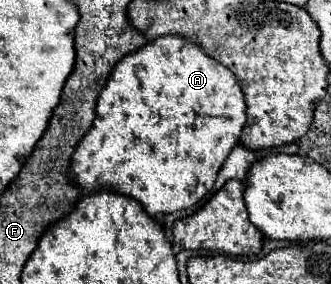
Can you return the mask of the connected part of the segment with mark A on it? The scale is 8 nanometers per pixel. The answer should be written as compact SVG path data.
M160 37L158 41L146 43L138 53L128 53L126 57L122 57L122 61L118 61L118 65L114 67L114 73L110 73L110 81L106 83L106 89L102 89L102 93L98 97L96 119L94 119L90 131L80 141L80 145L78 145L76 153L74 153L74 163L72 163L74 179L88 193L90 191L98 191L102 187L108 187L108 189L114 189L116 193L128 195L128 197L136 199L138 203L142 203L146 213L152 215L152 217L158 217L158 215L164 215L164 213L182 211L186 207L196 205L204 195L210 193L210 189L214 187L216 175L218 175L220 167L224 165L228 153L240 141L244 123L246 123L244 93L242 93L242 87L240 87L238 79L234 77L234 73L230 73L230 69L226 69L224 65L218 65L218 61L206 57L206 53L202 53L202 49L198 49L196 45L190 45L190 41L182 41L182 37Z

